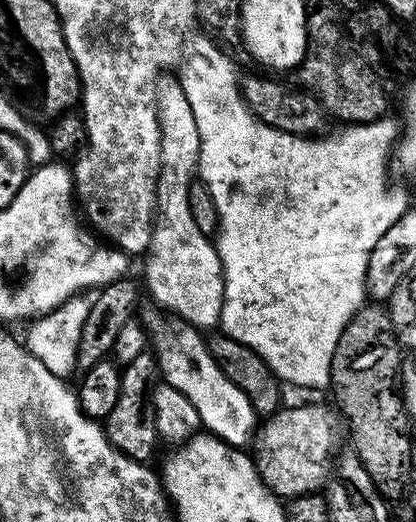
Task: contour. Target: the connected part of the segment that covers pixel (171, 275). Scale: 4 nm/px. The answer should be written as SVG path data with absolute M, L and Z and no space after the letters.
M173 78L169 84L161 83L156 88L156 118L160 123L160 150L163 153L162 163L160 166L160 175L156 182L156 211L154 213L154 227L152 230L152 240L148 243L148 249L146 251L146 258L148 261L144 264L144 280L148 283L148 292L161 304L164 308L169 308L172 312L177 312L180 315L179 319L185 324L191 324L193 328L197 330L205 330L204 328L215 329L220 322L220 311L224 305L224 271L220 265L220 256L216 252L216 245L210 239L210 236L206 233L202 233L198 230L197 223L194 222L193 215L190 212L190 205L187 201L188 192L190 187L190 180L188 175L193 175L194 169L198 164L198 153L200 151L200 139L198 138L198 122L194 122L194 110L190 106L190 102L186 102L186 94L183 93L180 80Z

